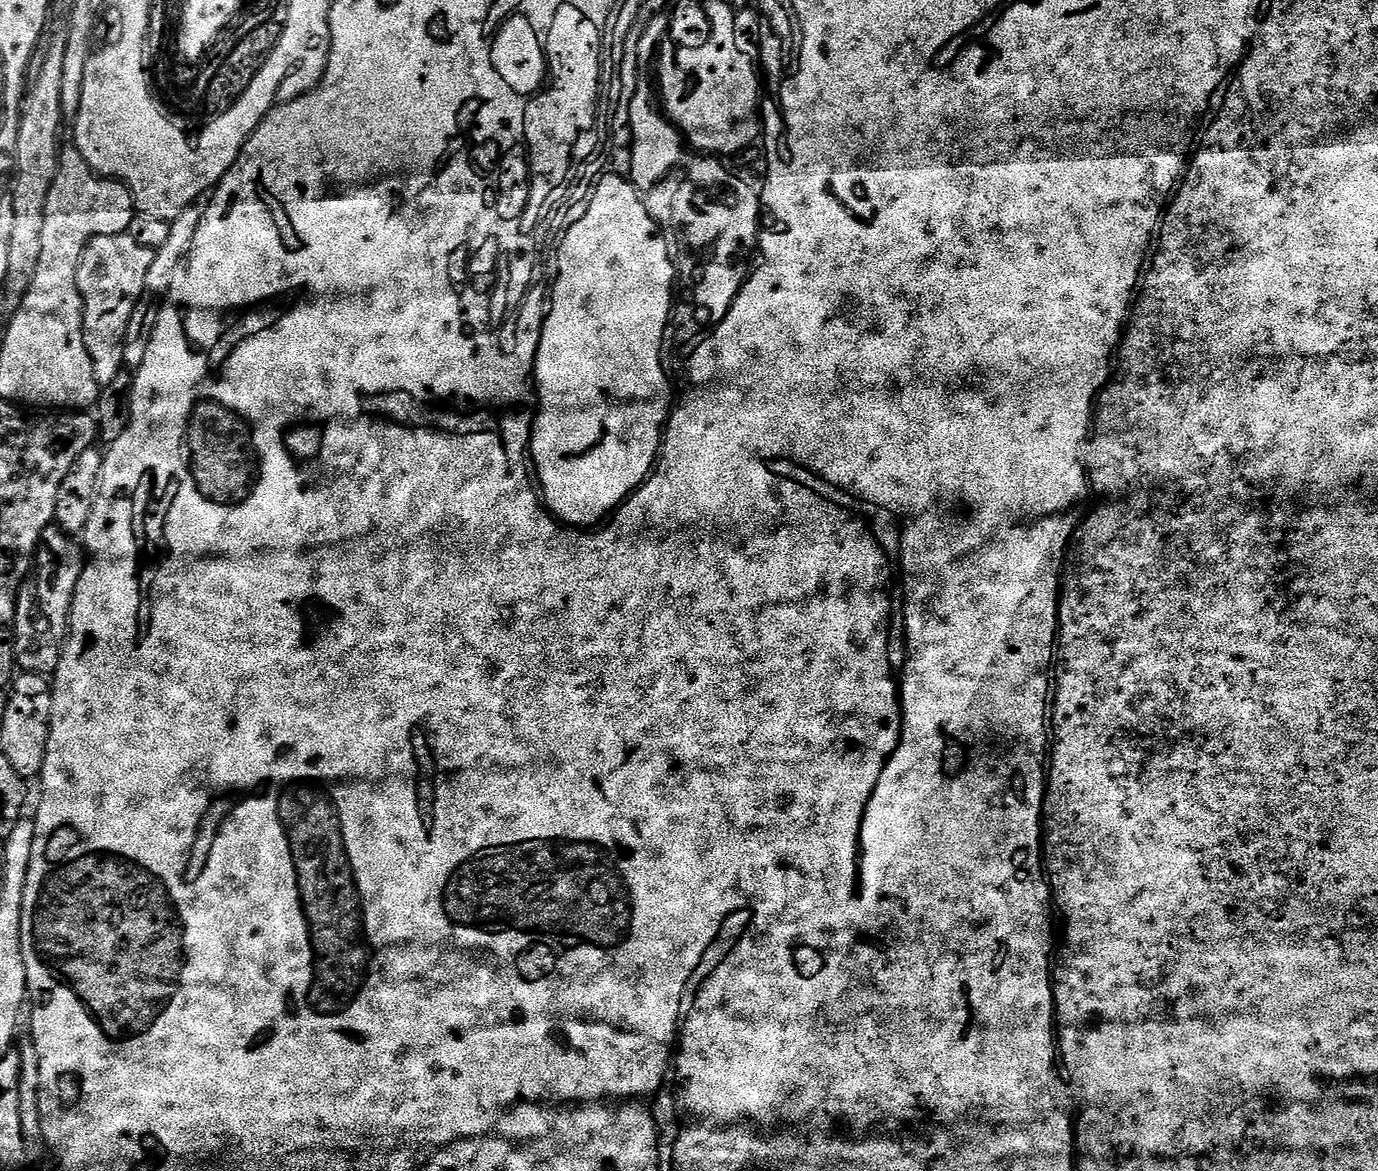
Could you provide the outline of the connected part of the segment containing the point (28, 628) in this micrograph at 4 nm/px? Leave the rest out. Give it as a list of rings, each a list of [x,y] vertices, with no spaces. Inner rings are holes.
[[[50,526],[42,530],[39,555],[34,560],[34,579],[30,586],[20,590],[20,597],[16,603],[16,668],[25,672],[39,672],[41,674],[55,673],[60,655],[64,653],[64,646],[68,642],[68,630],[72,618],[72,599],[78,586],[78,578],[84,572],[86,552],[79,543],[76,544],[69,533],[59,526]]]

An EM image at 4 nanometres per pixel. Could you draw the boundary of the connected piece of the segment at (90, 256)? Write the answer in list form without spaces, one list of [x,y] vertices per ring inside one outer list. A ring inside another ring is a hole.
[[[125,234],[94,237],[78,262],[78,290],[82,294],[84,303],[84,341],[94,366],[94,378],[102,386],[113,382],[120,372],[125,371],[123,344],[126,342],[126,328],[135,306],[138,305],[141,296],[145,295],[146,274],[154,263],[155,257],[156,253],[153,249],[141,246],[138,242],[134,242],[132,236]]]

